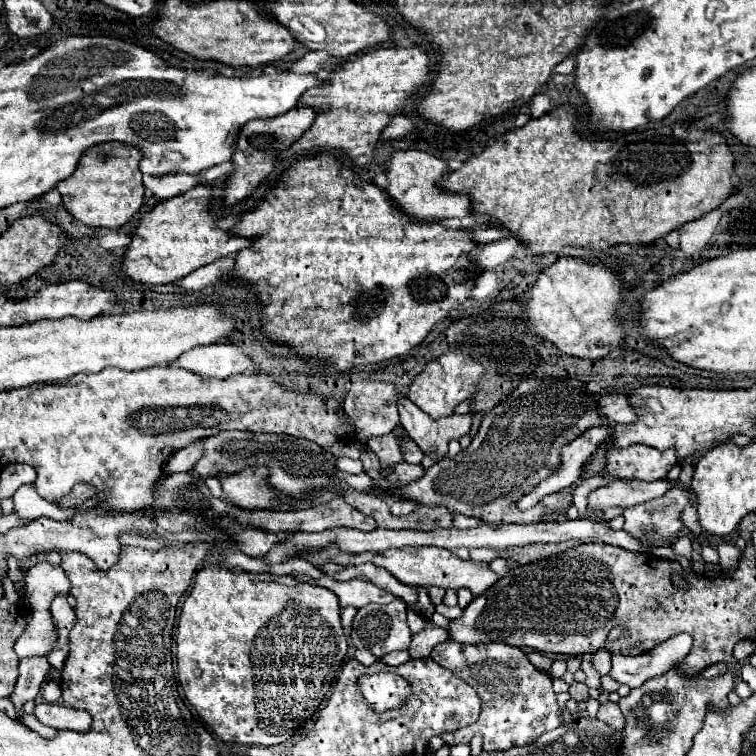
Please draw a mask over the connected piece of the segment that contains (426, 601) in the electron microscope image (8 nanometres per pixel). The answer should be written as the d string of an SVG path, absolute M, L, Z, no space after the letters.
M419 589L419 601L417 601L417 605L415 605L413 611L417 611L425 619L429 619L435 613L435 605L431 603L431 599L427 595L427 589Z

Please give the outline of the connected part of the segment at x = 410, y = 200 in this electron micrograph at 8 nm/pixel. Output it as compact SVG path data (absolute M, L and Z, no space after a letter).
M395 151L391 155L391 163L387 169L387 197L393 201L393 205L407 213L411 219L417 221L441 221L447 217L467 217L471 215L471 203L467 195L459 193L447 193L435 185L439 177L443 177L447 171L447 163L443 159L437 159L425 151Z

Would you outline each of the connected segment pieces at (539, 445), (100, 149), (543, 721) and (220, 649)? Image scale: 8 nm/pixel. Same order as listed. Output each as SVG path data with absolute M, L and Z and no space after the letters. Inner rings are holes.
M525 379L505 401L501 401L497 407L493 407L483 417L481 427L479 427L477 435L473 437L471 453L467 447L455 459L443 457L433 467L425 469L425 475L417 481L411 481L407 485L395 485L395 487L375 485L371 489L371 493L381 499L385 499L385 495L387 495L393 499L415 501L419 505L447 507L453 513L477 517L477 519L481 519L485 523L493 523L493 525L539 523L547 511L559 511L563 515L571 505L573 487L567 489L567 493L555 493L551 497L545 497L545 501L541 501L531 511L515 509L515 501L523 493L529 493L541 479L549 477L559 467L559 453L561 453L561 447L567 445L567 441L573 441L575 437L579 437L579 433L587 431L591 425L603 425L601 417L595 413L595 405L597 405L597 401L593 399L593 395L585 389L585 385L581 381L575 381L575 379Z
M109 141L93 145L81 155L75 173L57 185L65 209L77 221L89 227L103 227L103 229L123 227L143 203L145 189L141 183L139 161L141 161L139 149L127 143Z
M449 639L435 645L429 657L471 687L477 687L477 693L483 701L479 719L473 725L441 735L441 739L449 745L471 741L471 737L479 733L483 735L485 751L501 751L513 745L527 745L547 729L555 729L563 723L563 711L559 709L551 689L551 677L535 669L519 647L511 647L507 643L465 645Z
M223 567L201 569L183 603L175 637L176 679L187 701L221 741L265 747L283 743L327 699L337 669L347 655L339 611L339 601L329 589L295 583L291 575L233 573Z

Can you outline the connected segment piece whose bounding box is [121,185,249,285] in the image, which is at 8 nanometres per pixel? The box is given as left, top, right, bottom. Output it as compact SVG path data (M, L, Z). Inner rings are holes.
M197 185L183 195L157 203L151 211L147 211L135 227L131 235L131 243L125 249L121 269L123 273L143 285L165 285L175 283L189 275L191 271L209 265L221 257L235 255L243 247L247 247L247 239L233 237L225 229L215 229L211 223L217 217L211 213L209 205L213 201L213 189L207 185Z

